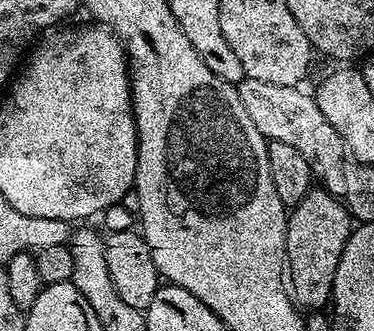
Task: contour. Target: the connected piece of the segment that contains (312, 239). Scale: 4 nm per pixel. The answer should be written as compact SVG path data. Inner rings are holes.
M320 186L313 187L302 202L291 209L284 255L290 269L290 295L301 309L320 310L324 308L323 304L331 301L334 274L353 227L354 221L347 206Z

